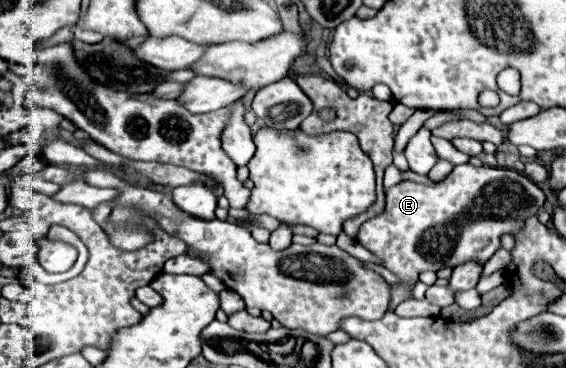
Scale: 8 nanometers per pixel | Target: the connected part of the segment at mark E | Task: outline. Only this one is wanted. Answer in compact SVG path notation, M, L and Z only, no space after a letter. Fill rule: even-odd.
M470 163L456 165L440 183L420 185L402 181L386 189L384 213L366 221L356 241L376 253L384 261L384 267L402 279L402 285L392 285L390 311L394 311L398 303L410 297L412 283L418 279L420 271L456 267L472 259L486 263L500 249L500 237L518 233L528 217L538 215L544 199L544 191L536 183L512 169L474 167ZM430 227L432 251L424 247L424 237Z

